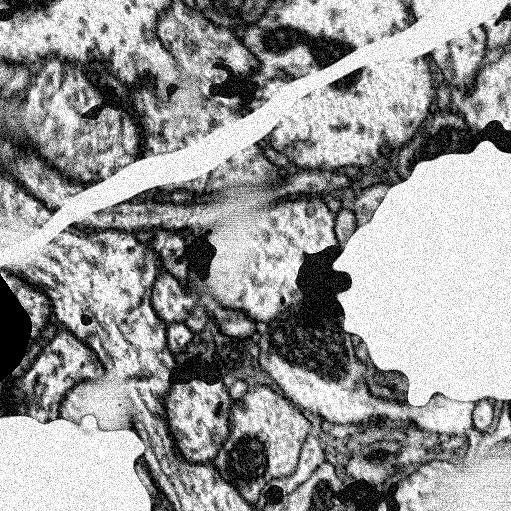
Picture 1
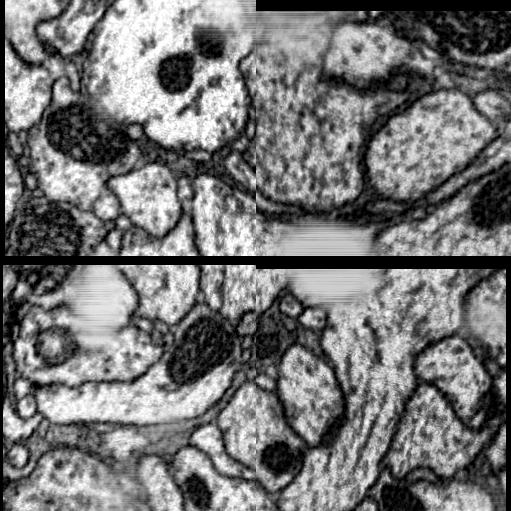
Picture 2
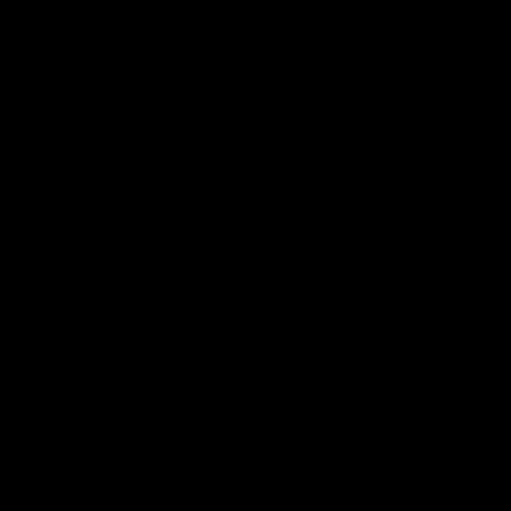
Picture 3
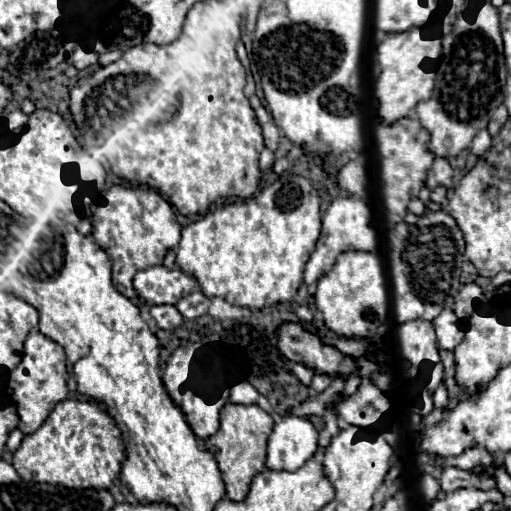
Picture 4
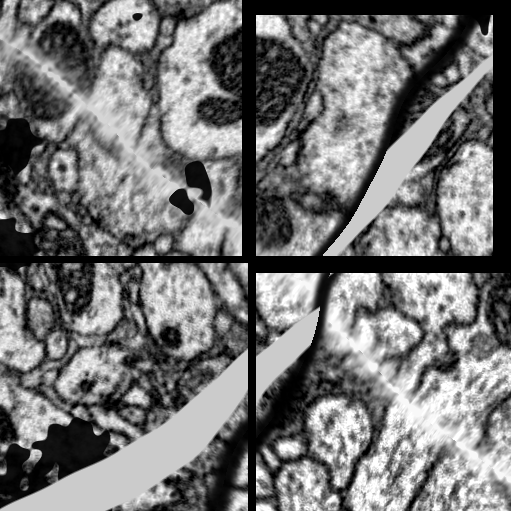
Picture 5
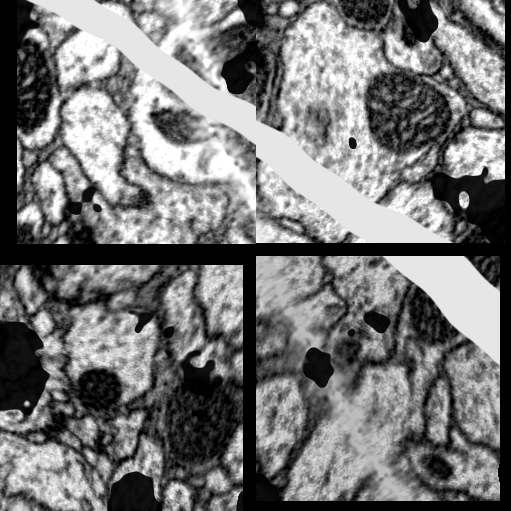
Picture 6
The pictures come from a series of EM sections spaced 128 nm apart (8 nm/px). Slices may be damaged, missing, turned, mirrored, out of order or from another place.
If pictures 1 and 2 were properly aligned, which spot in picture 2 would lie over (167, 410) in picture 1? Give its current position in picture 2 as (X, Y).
(352, 402)

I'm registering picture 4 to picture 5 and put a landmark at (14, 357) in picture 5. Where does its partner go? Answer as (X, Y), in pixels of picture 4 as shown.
(493, 348)

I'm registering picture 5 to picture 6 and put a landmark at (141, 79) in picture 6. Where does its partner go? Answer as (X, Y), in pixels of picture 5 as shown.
(178, 62)

